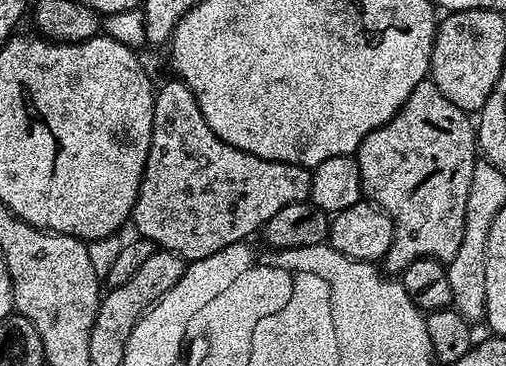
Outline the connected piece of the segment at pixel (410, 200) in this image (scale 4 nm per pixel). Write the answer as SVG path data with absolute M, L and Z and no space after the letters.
M421 82L412 88L412 96L404 100L398 114L392 116L388 124L364 136L358 145L356 161L363 195L394 221L394 239L384 259L385 269L398 276L417 258L450 262L464 236L464 208L468 205L468 184L472 184L472 168L476 161L476 126L471 115L456 108L434 82Z

